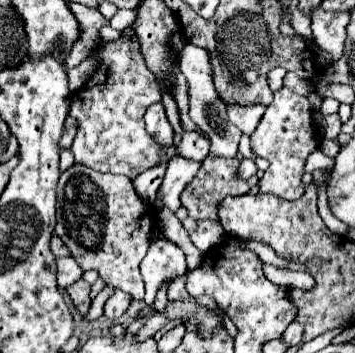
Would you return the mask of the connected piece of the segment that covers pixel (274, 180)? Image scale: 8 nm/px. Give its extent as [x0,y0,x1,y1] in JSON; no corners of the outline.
[251,87,319,199]

